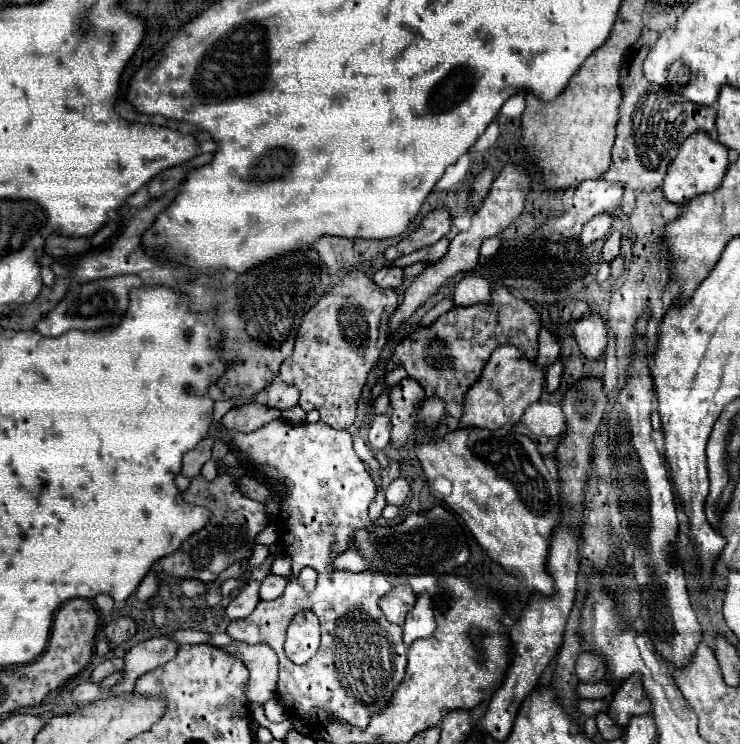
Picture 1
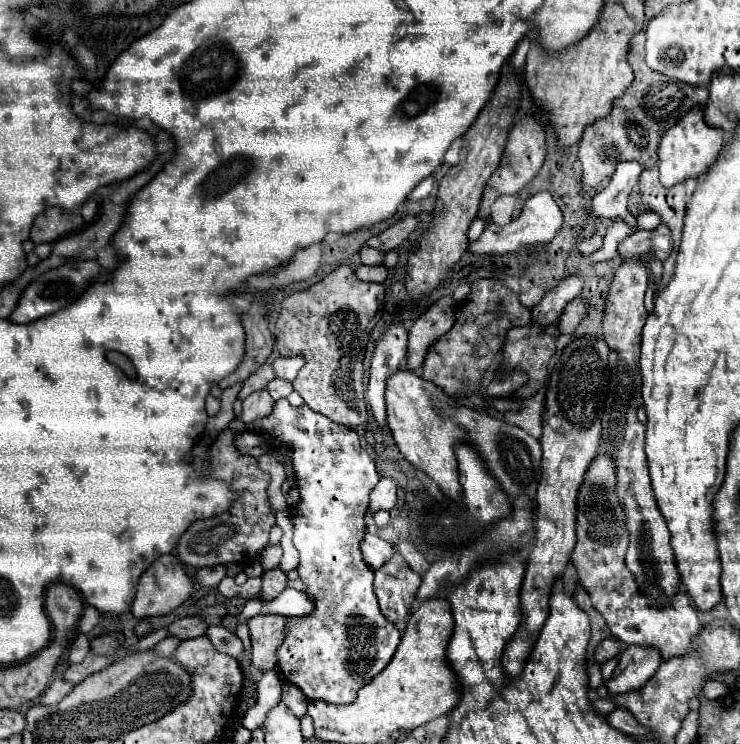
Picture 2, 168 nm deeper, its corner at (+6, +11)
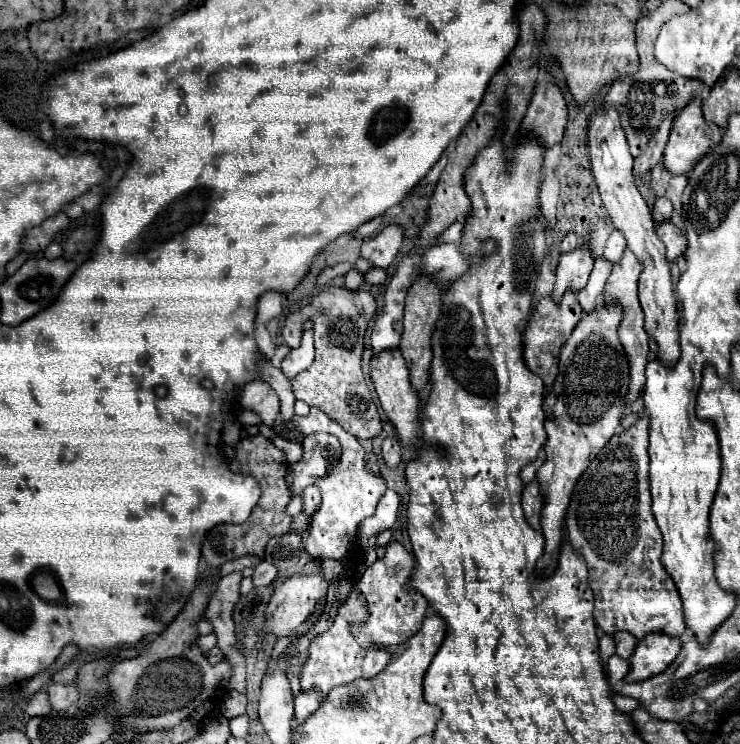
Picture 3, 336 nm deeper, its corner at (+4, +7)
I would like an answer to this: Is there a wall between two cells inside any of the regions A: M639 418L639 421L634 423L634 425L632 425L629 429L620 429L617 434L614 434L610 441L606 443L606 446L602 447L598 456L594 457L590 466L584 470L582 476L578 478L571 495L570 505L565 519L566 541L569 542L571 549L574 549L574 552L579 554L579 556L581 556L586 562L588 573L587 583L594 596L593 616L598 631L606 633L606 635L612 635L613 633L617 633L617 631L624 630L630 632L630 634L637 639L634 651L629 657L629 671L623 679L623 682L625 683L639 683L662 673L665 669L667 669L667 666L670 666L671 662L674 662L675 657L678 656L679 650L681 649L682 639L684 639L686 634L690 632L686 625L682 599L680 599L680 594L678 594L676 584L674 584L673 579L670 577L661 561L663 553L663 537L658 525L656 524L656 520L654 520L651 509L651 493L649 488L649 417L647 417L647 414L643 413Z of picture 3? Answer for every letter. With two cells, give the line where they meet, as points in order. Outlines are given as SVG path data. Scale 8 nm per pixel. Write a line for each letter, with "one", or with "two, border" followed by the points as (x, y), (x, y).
A: two, border (637, 640), (652, 632), (681, 640)

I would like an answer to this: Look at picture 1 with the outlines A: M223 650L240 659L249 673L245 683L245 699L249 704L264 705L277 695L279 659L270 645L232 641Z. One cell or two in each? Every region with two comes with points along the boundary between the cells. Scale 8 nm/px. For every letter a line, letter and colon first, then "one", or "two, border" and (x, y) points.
A: one

